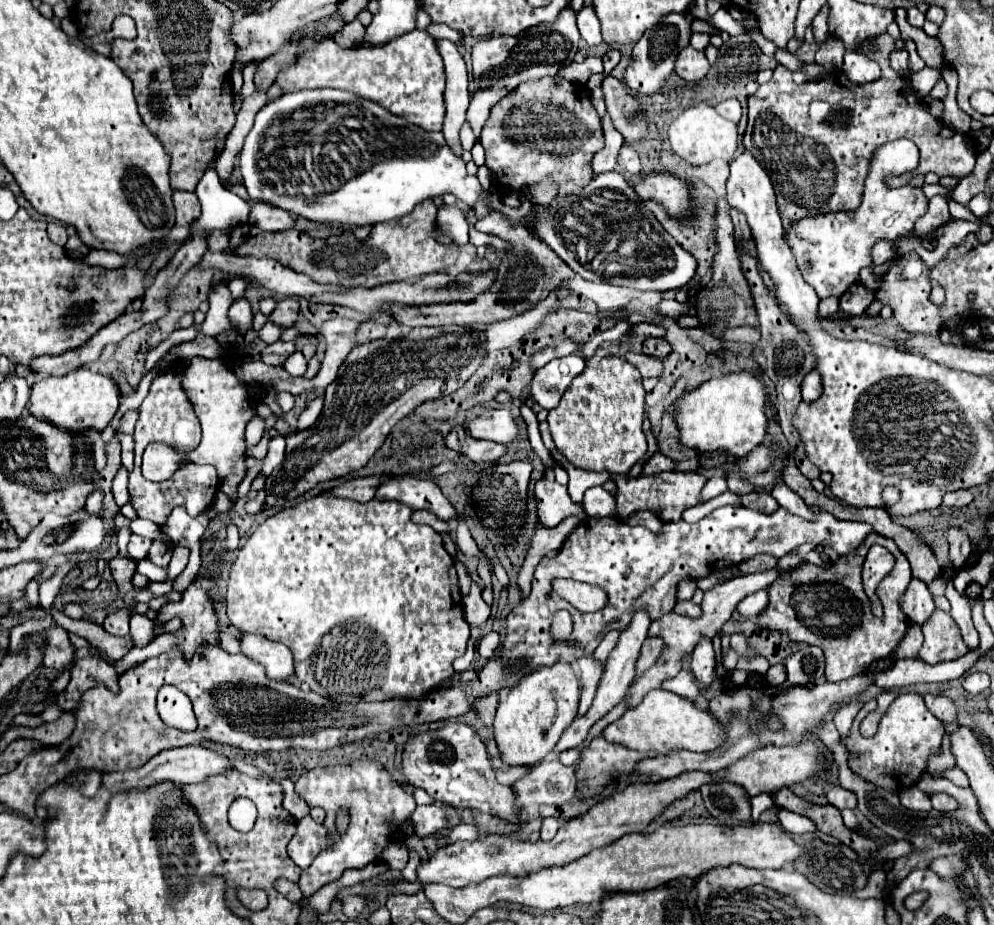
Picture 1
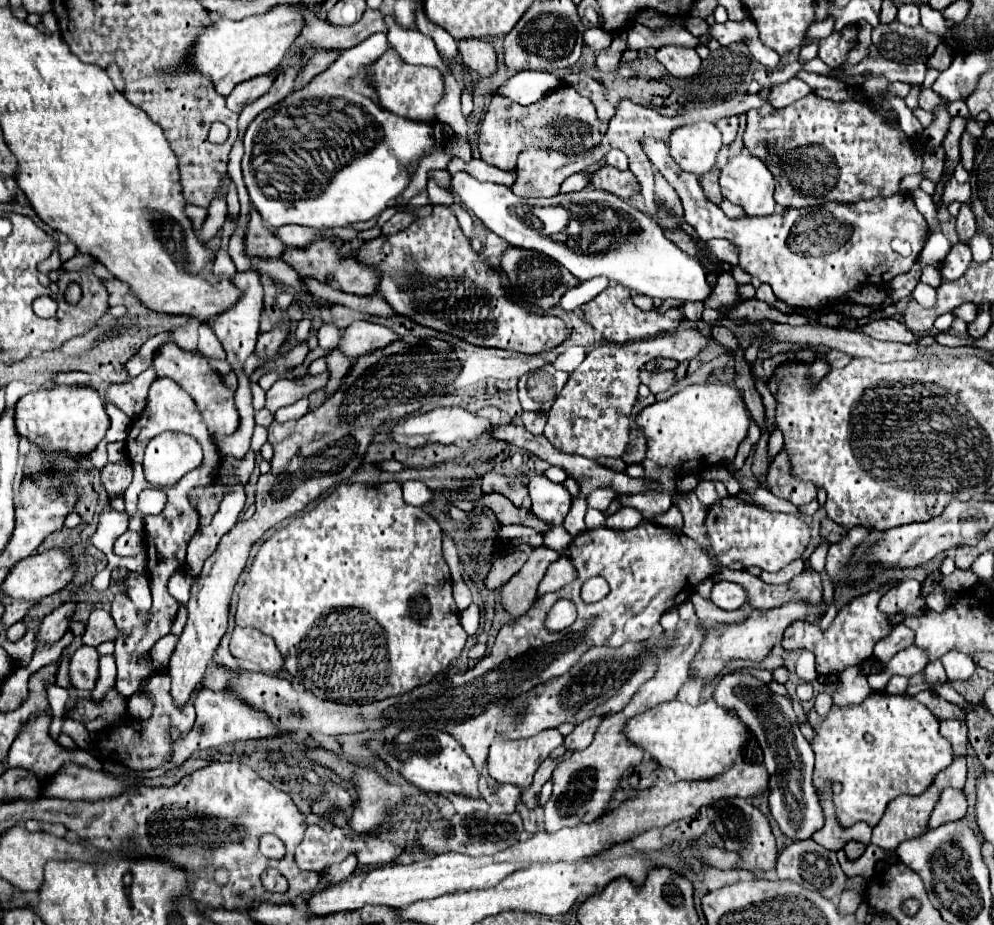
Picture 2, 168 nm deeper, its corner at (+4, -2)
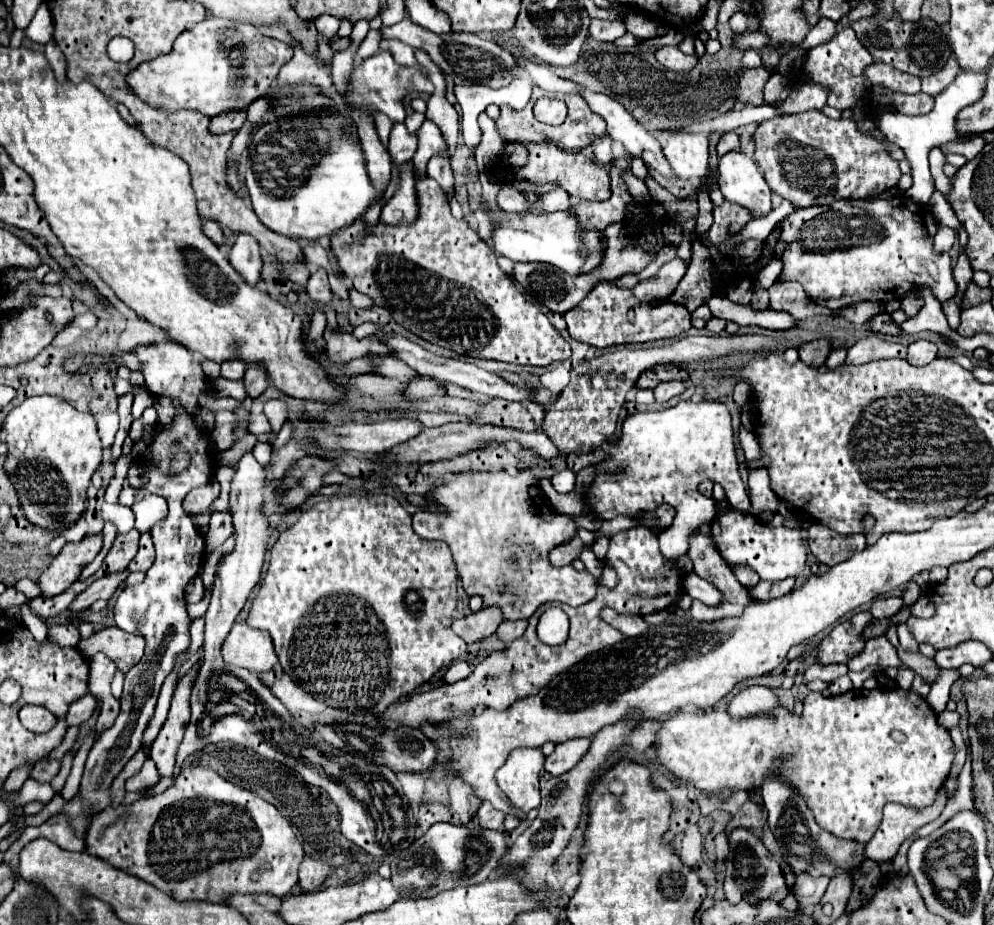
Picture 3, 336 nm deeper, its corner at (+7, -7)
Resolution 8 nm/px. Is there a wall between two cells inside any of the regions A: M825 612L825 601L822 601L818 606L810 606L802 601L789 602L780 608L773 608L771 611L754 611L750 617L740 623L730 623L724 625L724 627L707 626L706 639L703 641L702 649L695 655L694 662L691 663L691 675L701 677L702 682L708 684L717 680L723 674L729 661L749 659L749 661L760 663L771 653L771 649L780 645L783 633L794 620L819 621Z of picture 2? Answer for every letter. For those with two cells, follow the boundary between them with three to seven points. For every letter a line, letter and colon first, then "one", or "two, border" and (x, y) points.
A: one

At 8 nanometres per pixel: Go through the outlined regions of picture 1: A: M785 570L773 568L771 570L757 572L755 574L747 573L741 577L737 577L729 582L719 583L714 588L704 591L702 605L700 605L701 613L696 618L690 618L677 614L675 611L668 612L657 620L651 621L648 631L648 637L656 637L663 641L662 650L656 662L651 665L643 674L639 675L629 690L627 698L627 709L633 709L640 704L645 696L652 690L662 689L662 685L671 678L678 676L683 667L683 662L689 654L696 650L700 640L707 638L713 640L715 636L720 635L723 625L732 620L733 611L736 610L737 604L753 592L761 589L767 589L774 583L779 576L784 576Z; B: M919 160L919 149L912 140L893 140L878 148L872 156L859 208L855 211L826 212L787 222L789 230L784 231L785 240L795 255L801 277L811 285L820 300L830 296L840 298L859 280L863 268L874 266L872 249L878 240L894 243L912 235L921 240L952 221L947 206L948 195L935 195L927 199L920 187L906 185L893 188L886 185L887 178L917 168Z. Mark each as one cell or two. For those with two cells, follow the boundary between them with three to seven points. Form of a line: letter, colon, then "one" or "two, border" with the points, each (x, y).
A: one
B: two, border (929, 199), (925, 213), (915, 223), (915, 235)

